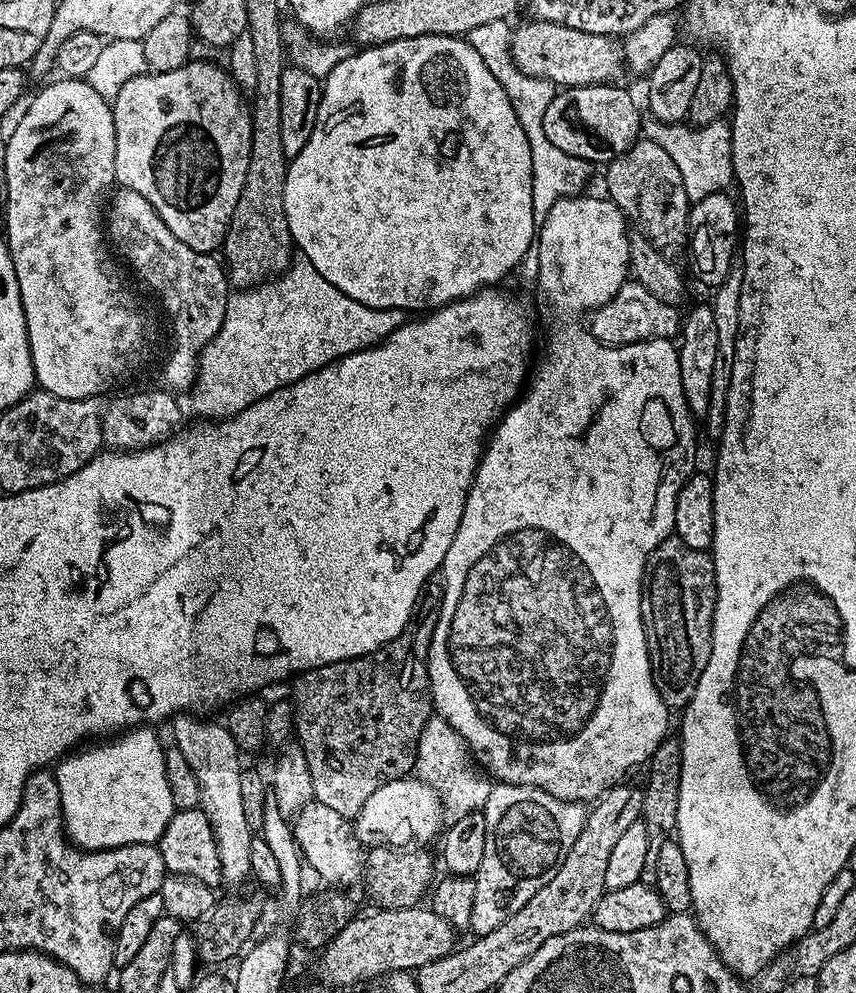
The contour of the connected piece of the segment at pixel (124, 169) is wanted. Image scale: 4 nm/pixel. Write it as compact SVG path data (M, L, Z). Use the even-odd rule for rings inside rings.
M195 60L183 64L178 70L170 70L169 72L149 71L143 76L135 76L130 78L130 82L126 82L126 86L122 86L122 90L118 90L116 99L110 104L114 118L114 138L116 139L116 149L114 150L115 183L119 187L129 188L142 194L142 198L146 198L146 202L150 202L150 206L154 206L154 210L160 215L162 222L166 222L170 234L174 234L176 238L181 239L196 252L212 254L223 245L224 236L227 235L230 226L230 218L234 214L234 206L238 206L238 198L242 198L242 186L246 186L246 170L250 166L252 121L245 105L244 108L240 105L241 89L229 77L229 73L223 67L220 69L216 64Z

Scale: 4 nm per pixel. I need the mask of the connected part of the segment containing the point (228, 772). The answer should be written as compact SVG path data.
M177 714L171 717L174 746L190 762L190 770L194 770L194 778L198 778L198 794L200 807L210 822L210 830L214 830L214 842L218 846L218 862L220 863L220 878L225 885L240 884L252 876L250 864L250 846L254 833L246 822L246 809L242 806L242 753L234 742L227 727L223 723L215 724L212 718L201 718L196 714Z

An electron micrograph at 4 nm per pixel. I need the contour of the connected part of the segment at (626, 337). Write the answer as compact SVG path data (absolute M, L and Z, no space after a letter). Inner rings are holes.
M626 282L600 309L597 307L590 316L590 331L594 339L601 344L637 344L643 340L672 340L679 337L682 327L682 312L677 305L658 302L646 286L635 282ZM596 312L596 313L595 313Z

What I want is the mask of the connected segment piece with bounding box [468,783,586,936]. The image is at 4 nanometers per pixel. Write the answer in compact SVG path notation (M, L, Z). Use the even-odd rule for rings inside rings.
M497 783L482 809L486 822L486 854L474 877L474 910L470 910L468 928L476 936L498 930L506 918L514 918L566 862L570 846L582 834L586 808L575 800L559 800L546 790L525 784Z

